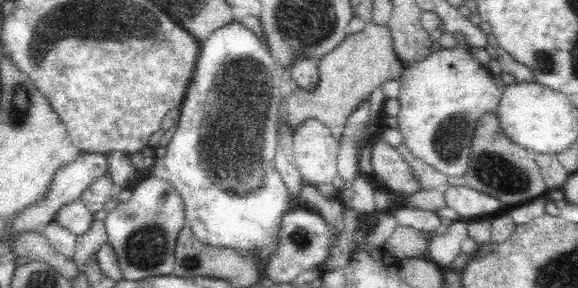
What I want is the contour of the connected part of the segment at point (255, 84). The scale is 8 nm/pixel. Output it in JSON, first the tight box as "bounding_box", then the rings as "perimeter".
{"bounding_box":[146,18,290,271],"perimeter":[[[235,18],[231,23],[215,29],[200,43],[198,52],[195,69],[179,107],[175,132],[167,142],[167,151],[163,157],[154,160],[146,174],[154,175],[175,188],[185,206],[184,223],[199,241],[250,255],[250,259],[254,259],[263,271],[277,251],[281,219],[290,210],[289,190],[274,158],[278,142],[277,117],[283,99],[281,83],[288,76],[271,58],[263,38]]]}

